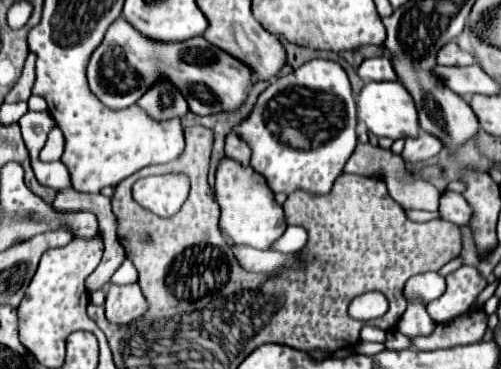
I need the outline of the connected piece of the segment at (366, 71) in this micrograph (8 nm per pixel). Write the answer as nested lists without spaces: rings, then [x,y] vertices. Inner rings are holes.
[[[379,56],[379,58],[367,58],[361,62],[359,70],[357,70],[359,78],[365,80],[365,82],[371,82],[371,80],[379,80],[379,82],[385,82],[385,80],[397,80],[397,74],[391,66],[391,60],[387,56]]]

